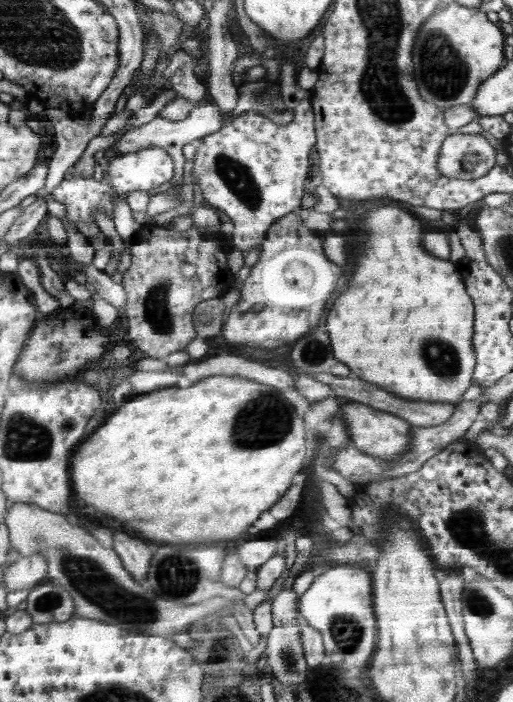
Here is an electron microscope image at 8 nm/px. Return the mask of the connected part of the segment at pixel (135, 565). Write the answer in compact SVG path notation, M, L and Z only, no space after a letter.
M126 532L116 534L115 549L125 561L125 567L136 577L142 584L147 584L149 572L152 566L152 548L144 540L134 540Z

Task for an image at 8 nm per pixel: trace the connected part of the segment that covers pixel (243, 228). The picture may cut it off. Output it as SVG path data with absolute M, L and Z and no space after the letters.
M306 97L293 109L294 118L288 124L280 126L270 122L260 113L248 110L227 124L222 130L208 134L198 144L194 157L193 176L198 178L196 187L203 191L205 203L216 210L224 211L231 219L231 238L234 246L247 253L260 244L269 232L269 228L284 215L300 209L300 198L304 196L304 182L310 168L310 152L314 146L314 114L311 100Z

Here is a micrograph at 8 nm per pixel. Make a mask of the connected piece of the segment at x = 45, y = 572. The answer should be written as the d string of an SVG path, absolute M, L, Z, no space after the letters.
M41 554L24 557L14 563L5 574L5 588L7 592L16 590L35 589L44 578L49 576L49 560Z

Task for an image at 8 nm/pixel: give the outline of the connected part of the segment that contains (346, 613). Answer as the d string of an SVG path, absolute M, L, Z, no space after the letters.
M336 566L318 575L297 602L300 616L323 638L326 660L334 666L362 666L377 648L372 581L361 567Z

